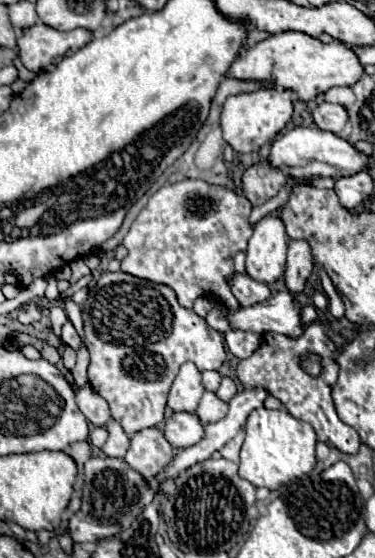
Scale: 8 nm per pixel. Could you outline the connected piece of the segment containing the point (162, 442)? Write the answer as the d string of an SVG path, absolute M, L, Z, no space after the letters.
M147 427L131 437L125 461L145 479L153 479L163 467L175 459L175 447L165 439L159 427Z

